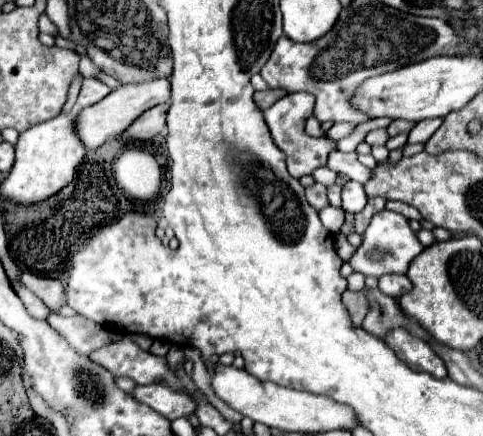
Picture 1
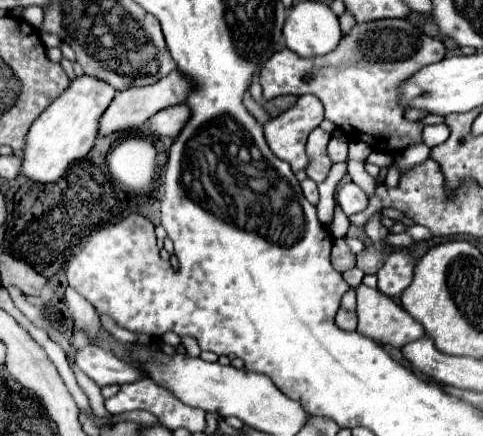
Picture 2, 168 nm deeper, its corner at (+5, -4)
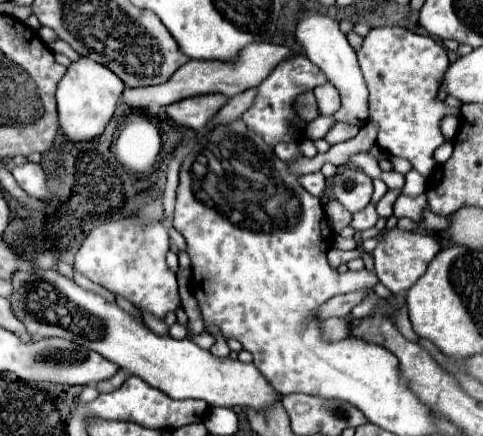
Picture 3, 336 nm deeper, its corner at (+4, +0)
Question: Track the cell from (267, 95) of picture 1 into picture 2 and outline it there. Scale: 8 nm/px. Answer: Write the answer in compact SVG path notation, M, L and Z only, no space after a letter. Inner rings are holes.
M282 95L282 97L276 97L272 101L264 101L262 107L270 113L270 117L278 117L280 113L288 111L296 101L298 101L296 95Z

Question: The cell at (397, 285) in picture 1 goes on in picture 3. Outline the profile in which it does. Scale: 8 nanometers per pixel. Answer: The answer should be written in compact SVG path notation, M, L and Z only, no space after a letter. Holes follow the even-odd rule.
M397 227L387 231L385 239L375 247L373 261L375 261L375 273L379 281L391 291L391 293L403 293L415 285L415 281L425 273L429 261L439 251L439 243L431 235L413 233L413 231L399 231Z

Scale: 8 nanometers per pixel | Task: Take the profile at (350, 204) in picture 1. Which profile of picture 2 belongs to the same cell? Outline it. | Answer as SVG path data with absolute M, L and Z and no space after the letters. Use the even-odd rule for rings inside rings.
M344 183L338 193L336 193L336 203L342 207L342 211L346 215L354 215L364 211L364 207L368 205L368 197L366 193L356 185L356 183Z

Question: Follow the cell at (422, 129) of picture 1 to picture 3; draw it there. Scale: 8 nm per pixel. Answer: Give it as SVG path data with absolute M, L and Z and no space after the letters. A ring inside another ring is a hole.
M447 115L445 119L441 119L441 133L445 135L445 139L453 139L457 129L459 129L459 117Z

